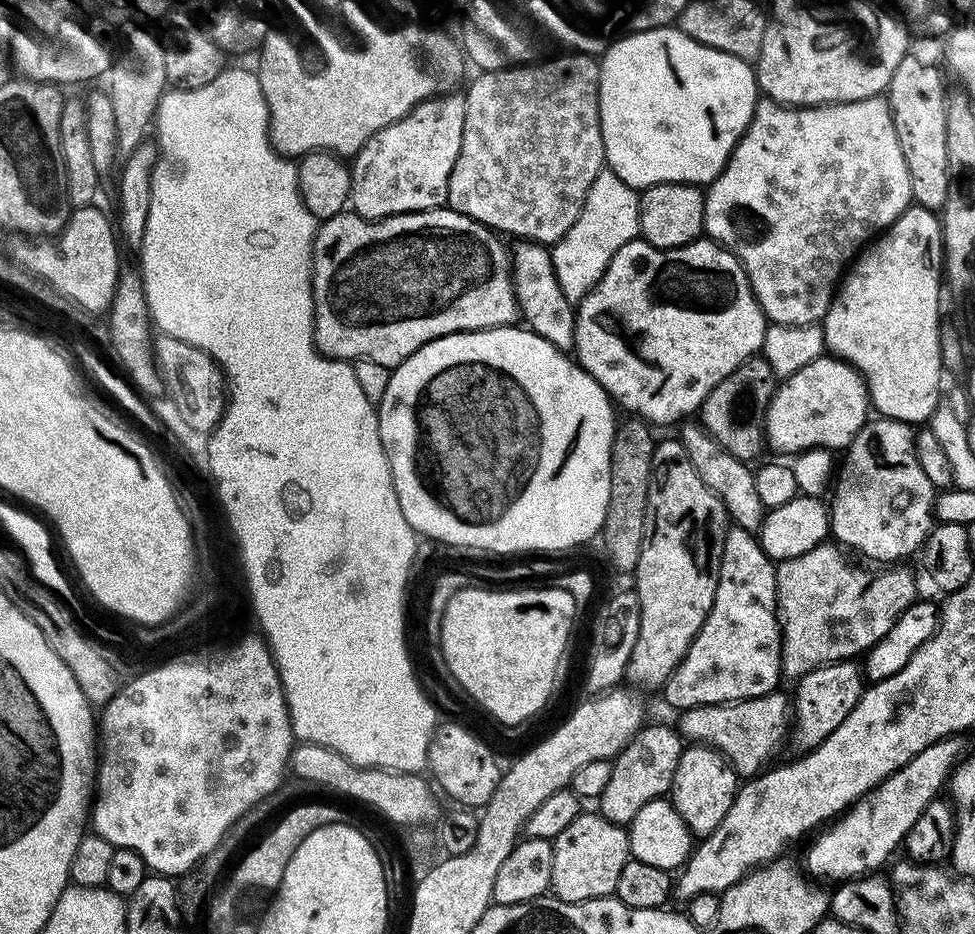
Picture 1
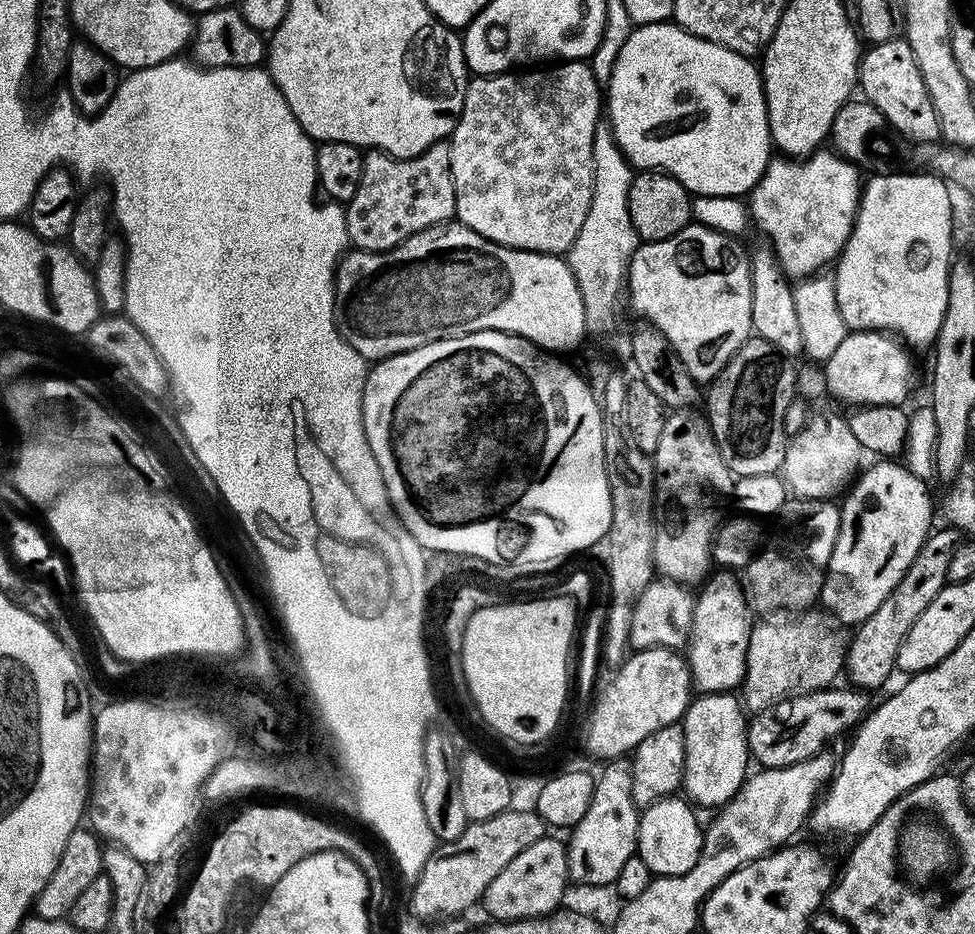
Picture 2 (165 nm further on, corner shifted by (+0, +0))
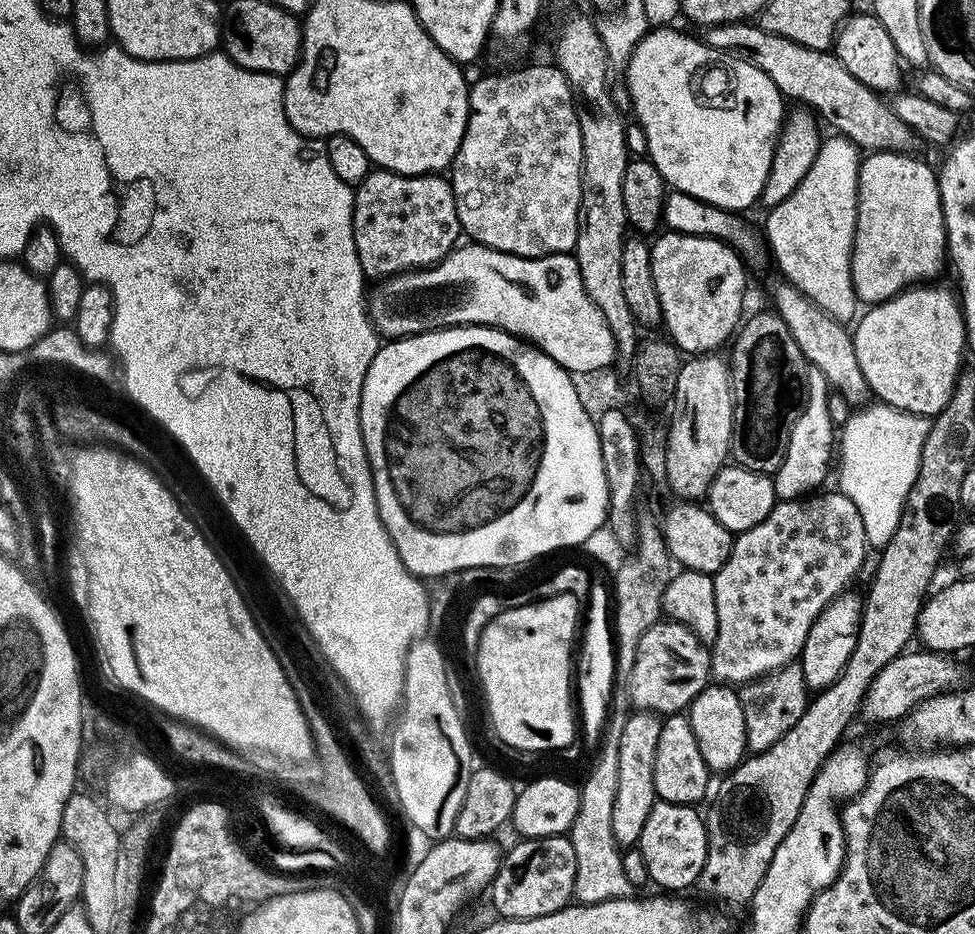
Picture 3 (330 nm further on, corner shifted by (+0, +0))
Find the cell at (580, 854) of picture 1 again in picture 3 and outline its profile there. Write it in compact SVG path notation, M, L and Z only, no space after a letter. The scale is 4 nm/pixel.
M633 711L626 718L626 727L618 742L618 794L614 794L614 838L621 846L640 843L642 826L650 818L650 810L658 802L654 790L654 752L658 750L661 717L654 712Z

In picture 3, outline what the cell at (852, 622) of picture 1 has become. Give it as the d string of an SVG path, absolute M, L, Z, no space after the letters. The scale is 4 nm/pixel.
M793 662L777 672L769 672L759 680L751 680L739 689L743 717L745 719L747 751L755 754L770 750L798 718L808 708L810 689L806 686L806 678L802 674L799 663Z

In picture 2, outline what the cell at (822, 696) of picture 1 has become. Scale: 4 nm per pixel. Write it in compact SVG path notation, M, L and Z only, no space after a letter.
M943 526L933 531L918 550L918 558L910 562L910 570L902 574L902 582L890 590L890 598L866 618L855 629L856 637L846 648L843 671L848 672L847 683L851 687L861 690L873 690L880 688L888 680L888 675L896 668L896 658L898 656L898 646L902 646L904 637L910 634L910 626L918 622L918 614L938 598L940 591L948 583L948 570L950 568L950 554L954 554L958 543L958 532L955 527Z

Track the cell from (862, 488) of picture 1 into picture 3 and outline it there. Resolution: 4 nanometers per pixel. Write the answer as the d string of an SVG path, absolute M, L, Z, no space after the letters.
M845 590L840 593L840 595L836 596L831 600L831 602L826 606L826 610L822 610L822 614L818 617L818 619L814 622L814 626L810 628L810 634L806 634L806 646L802 646L802 650L800 651L800 655L798 657L798 663L800 665L800 669L802 670L802 674L806 678L806 686L813 692L818 693L823 691L824 688L828 688L834 681L838 678L838 674L842 674L842 670L846 666L846 662L850 662L850 654L854 654L854 642L858 642L858 630L860 629L860 623L862 622L862 610L864 609L864 601L858 595L855 596L855 591Z

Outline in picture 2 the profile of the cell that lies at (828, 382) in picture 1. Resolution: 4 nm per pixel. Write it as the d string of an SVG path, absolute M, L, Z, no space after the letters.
M849 331L838 350L823 361L824 384L834 399L851 406L903 405L912 392L912 364L907 351L895 335Z

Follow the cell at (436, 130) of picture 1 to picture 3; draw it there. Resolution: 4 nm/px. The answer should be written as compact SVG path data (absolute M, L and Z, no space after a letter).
M373 170L362 183L355 185L354 191L354 246L358 262L369 281L379 282L387 276L397 276L399 272L410 272L414 268L429 268L457 247L461 239L458 206L454 202L452 182L447 175L403 176L397 172Z

